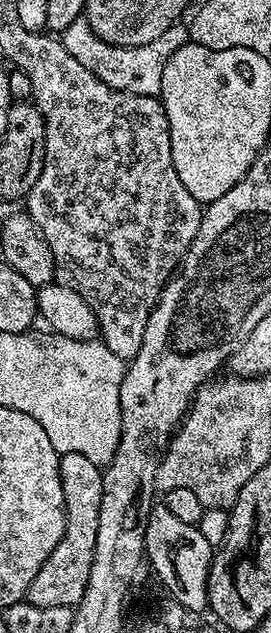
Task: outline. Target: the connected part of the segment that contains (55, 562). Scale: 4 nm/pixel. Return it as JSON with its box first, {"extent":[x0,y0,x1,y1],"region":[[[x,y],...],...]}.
{"extent":[26,453,103,609],"region":[[[66,453],[60,457],[60,476],[64,490],[64,504],[68,514],[68,527],[64,531],[62,541],[50,553],[50,557],[38,569],[38,577],[30,585],[26,596],[27,602],[39,607],[71,607],[75,609],[86,593],[90,581],[91,563],[95,555],[95,534],[98,533],[99,509],[102,506],[103,475],[101,464],[93,457],[82,457],[82,453]]]}

